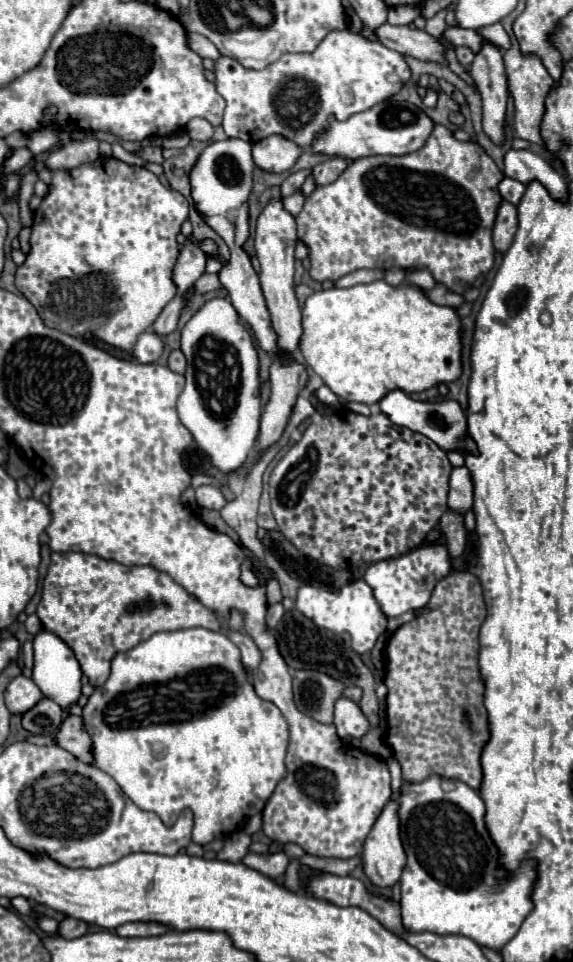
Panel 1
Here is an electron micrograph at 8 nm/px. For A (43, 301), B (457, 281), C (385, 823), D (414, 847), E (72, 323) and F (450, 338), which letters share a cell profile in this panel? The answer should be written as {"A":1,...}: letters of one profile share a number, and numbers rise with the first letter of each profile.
{"A":1,"B":2,"C":3,"D":4,"E":1,"F":5}

